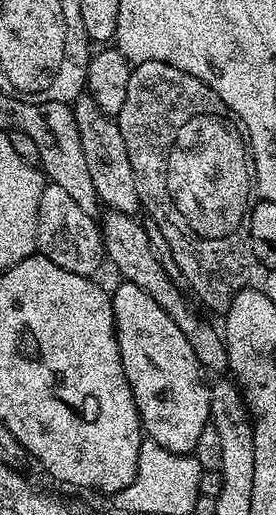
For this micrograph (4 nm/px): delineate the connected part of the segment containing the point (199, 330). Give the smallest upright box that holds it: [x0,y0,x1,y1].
[102,211,228,370]

